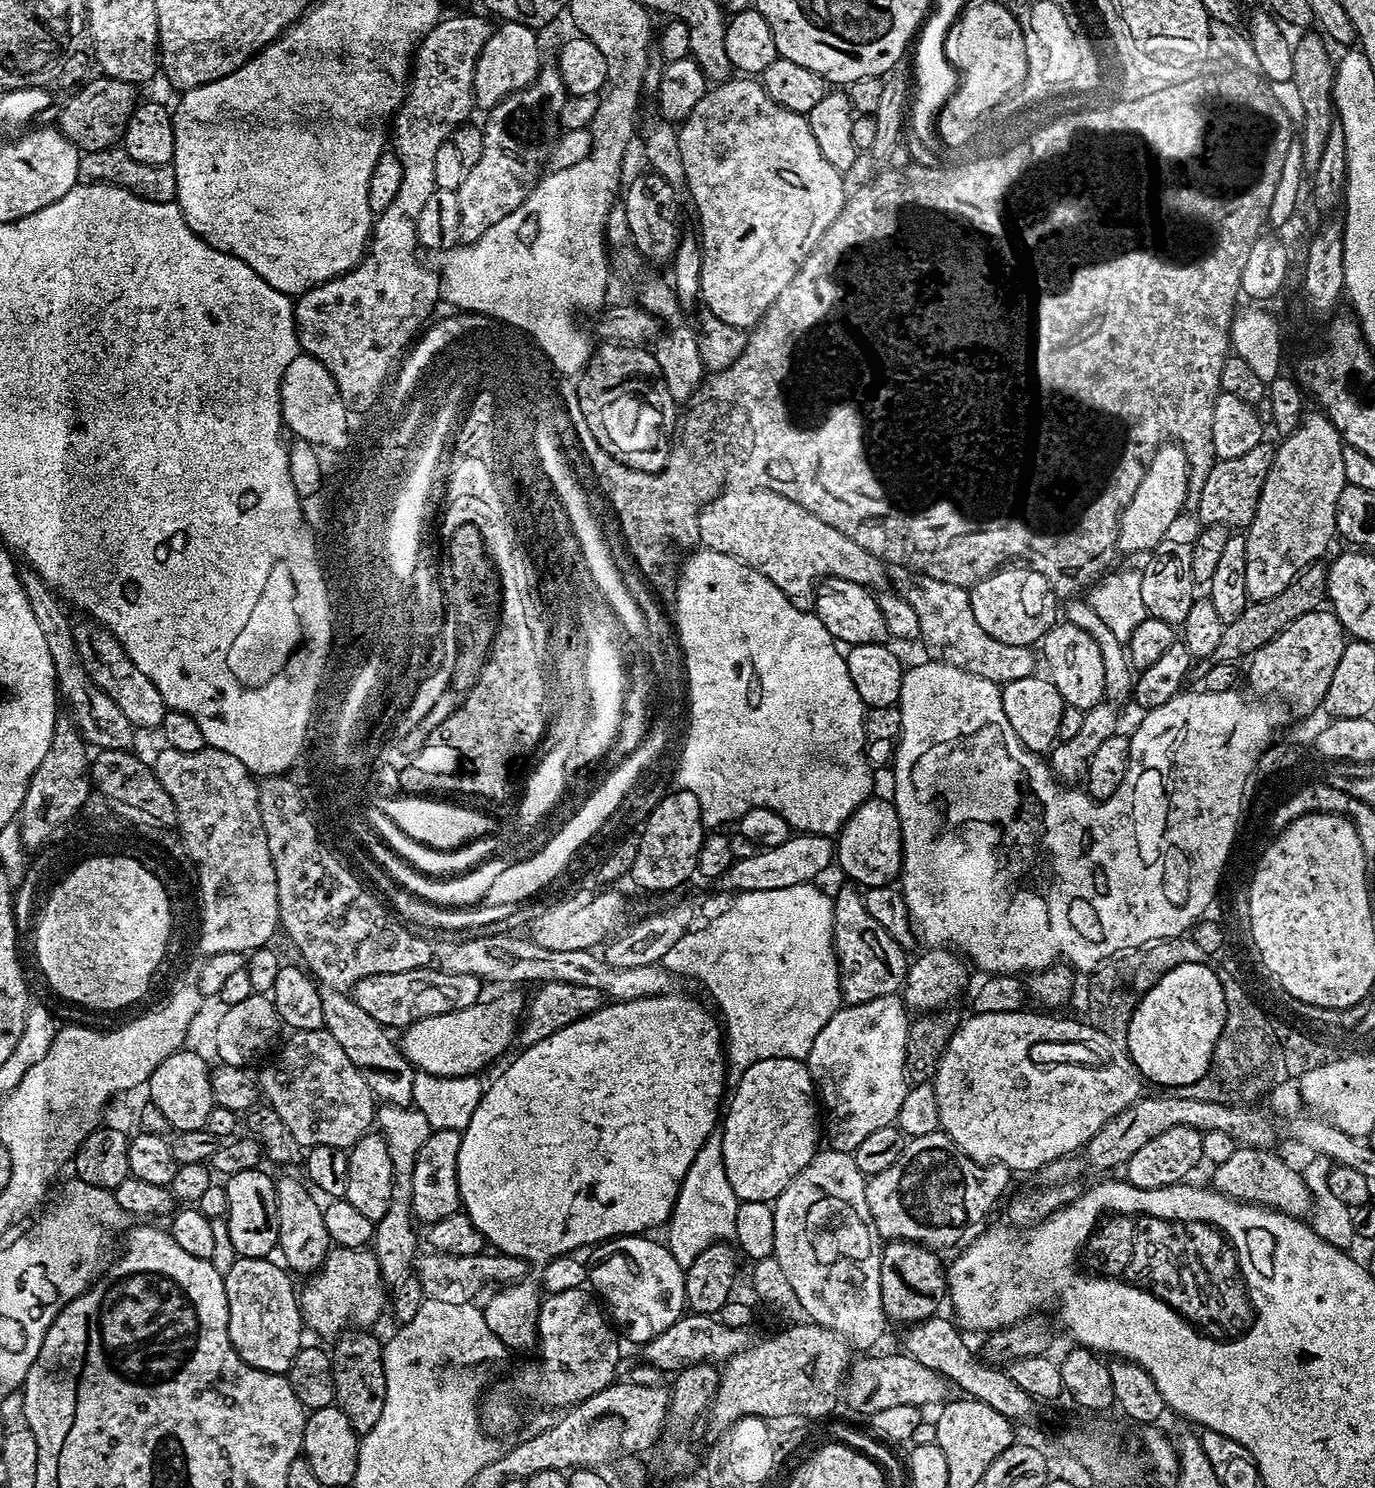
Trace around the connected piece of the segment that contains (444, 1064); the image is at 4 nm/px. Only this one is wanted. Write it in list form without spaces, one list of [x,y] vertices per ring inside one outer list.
[[[504,990],[493,1000],[472,1004],[468,1008],[434,1018],[424,1018],[403,1029],[398,1044],[405,1059],[414,1069],[436,1076],[469,1076],[480,1074],[508,1047],[518,1040],[520,1025],[526,1011],[526,996],[520,990]]]

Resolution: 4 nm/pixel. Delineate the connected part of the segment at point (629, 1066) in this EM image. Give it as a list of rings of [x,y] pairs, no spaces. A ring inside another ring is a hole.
[[[669,990],[660,996],[638,997],[634,1000],[626,1000],[623,1002],[608,1002],[600,1007],[596,1012],[584,1016],[578,1022],[572,1022],[570,1026],[564,1026],[562,1030],[558,1030],[554,1034],[550,1034],[550,1038],[542,1038],[542,1042],[537,1044],[529,1044],[523,1049],[521,1056],[516,1056],[508,1064],[508,1069],[497,1078],[491,1085],[490,1083],[484,1089],[484,1096],[478,1102],[478,1108],[474,1111],[473,1118],[470,1119],[469,1125],[464,1128],[460,1138],[460,1149],[458,1150],[458,1186],[460,1187],[460,1202],[463,1211],[468,1213],[470,1222],[474,1222],[474,1226],[478,1226],[478,1230],[483,1234],[485,1241],[489,1245],[492,1244],[497,1253],[506,1256],[517,1256],[523,1260],[527,1260],[529,1265],[543,1266],[549,1260],[556,1256],[566,1256],[575,1253],[575,1248],[584,1248],[587,1244],[596,1244],[600,1240],[600,1228],[612,1228],[615,1224],[632,1224],[632,1228],[636,1232],[640,1232],[643,1228],[652,1228],[655,1224],[663,1225],[665,1221],[672,1215],[672,1208],[675,1206],[676,1199],[679,1196],[679,1190],[682,1186],[683,1179],[686,1178],[690,1164],[694,1162],[695,1155],[698,1150],[702,1149],[704,1143],[707,1142],[707,1136],[711,1134],[722,1116],[722,1104],[720,1108],[720,1099],[724,1096],[724,1068],[726,1072],[726,1040],[722,1035],[722,1024],[715,1015],[711,1016],[698,1001],[692,996],[683,996],[676,990]]]

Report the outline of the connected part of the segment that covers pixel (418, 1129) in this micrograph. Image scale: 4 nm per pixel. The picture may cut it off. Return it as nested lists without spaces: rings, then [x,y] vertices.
[[[384,1104],[377,1111],[375,1123],[378,1125],[379,1135],[383,1136],[390,1150],[392,1202],[390,1210],[386,1212],[384,1217],[375,1221],[374,1251],[384,1275],[385,1285],[395,1286],[409,1279],[418,1255],[418,1249],[416,1249],[416,1227],[418,1224],[414,1219],[412,1206],[414,1166],[418,1162],[418,1150],[422,1150],[422,1146],[430,1138],[433,1129],[425,1115],[420,1113],[415,1106],[404,1107],[402,1105]]]

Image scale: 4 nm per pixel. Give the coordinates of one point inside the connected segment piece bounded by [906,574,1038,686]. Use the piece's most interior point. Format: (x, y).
(950, 633)

